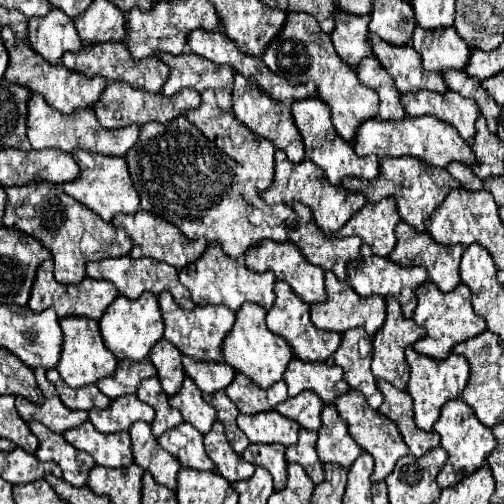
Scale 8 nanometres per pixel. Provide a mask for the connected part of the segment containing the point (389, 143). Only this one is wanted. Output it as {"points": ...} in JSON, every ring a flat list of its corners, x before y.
{"points":[[408,116,398,122,384,122,380,118,366,120,356,134,354,150,360,156,376,154,378,158,414,156,414,158,420,158,422,162,426,162,430,166,438,166,438,168,446,168,450,162,464,162,466,166,476,164,470,144,460,138,456,128,438,118,432,118,432,116,418,116,418,118]]}

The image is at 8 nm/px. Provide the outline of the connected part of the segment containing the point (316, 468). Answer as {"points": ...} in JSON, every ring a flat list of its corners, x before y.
{"points":[[300,430,298,444,290,446,286,450,286,462,296,462,296,464,304,466,304,470,312,478,312,482,320,484,324,480,324,466,316,454,316,438,318,438,316,432]]}

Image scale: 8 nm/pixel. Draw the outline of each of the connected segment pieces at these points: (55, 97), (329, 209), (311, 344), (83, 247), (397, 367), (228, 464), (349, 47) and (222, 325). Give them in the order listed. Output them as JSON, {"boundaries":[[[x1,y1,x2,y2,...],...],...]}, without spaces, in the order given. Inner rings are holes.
{"boundaries":[[[2,26,2,42,10,56,10,62,8,62,8,68,4,74,6,80,16,82,24,88,28,86,28,90,42,94,46,98,46,102,50,106,54,106,56,110,60,110,62,114,74,114,76,110,82,110,82,108,92,110,92,106,96,104,96,96,104,94,104,86,106,86,104,78,100,78,100,76,86,78,78,72,70,72,68,68,64,68,60,64,50,64,44,58,40,58,40,54,36,54,26,42,18,40,14,36,14,32,12,34,6,34,6,32,12,32,12,30,8,26]],[[280,150,276,152,276,174,274,174,274,184,262,192,262,198,264,202,268,202,270,206,276,206,280,202,284,204,292,204,292,202,302,202,306,204,310,210,312,210,312,216,318,224,318,228,324,232,324,234,334,234,338,232,344,222,348,222,364,204,366,204,366,198,364,194,360,192,348,192,344,190,342,186,334,186,330,184,326,178,324,178,324,170,320,170,320,166,316,166,314,162,310,160,304,160,300,164,294,164,286,158,282,158,278,162,278,154,282,154]],[[280,280,276,282,276,302,268,310,266,324,268,324,268,330,286,338,290,342,292,350,296,352,296,356,304,362,326,362,338,350,338,346,342,342,342,336,338,332,328,332,328,342,326,342,326,332,318,330,310,322,310,304,304,304,304,300,286,282,280,282],[326,346,328,346,328,354,322,354,326,350]],[[28,186,16,188,6,188,8,202,6,202,6,214,4,214,4,226,12,230,20,230,24,234,34,236,42,246,46,246,52,252,54,258,54,278,60,284,66,286,76,286,76,282,84,280,86,276,86,264,92,260,104,260,104,258,118,258,118,256,128,256,132,250,132,238,128,238,124,228,116,228,102,218,96,218,92,210,80,206,80,202,68,198,64,190,52,190,40,206,36,206,36,214,32,218,20,218,16,214,16,206,32,194]],[[386,296,386,322,384,326,376,332,374,336,374,356,372,356,372,374,376,376,376,380,388,380,390,384,394,384,396,388,404,390,406,384,408,384,408,378,410,378,410,370,408,370,408,364,404,356,404,349,406,347,412,347,418,338,424,338,424,326,418,326,413,319,402,319,401,307,396,298,392,296]],[[214,422,212,430,204,436,204,446,206,446,206,454,216,464,216,472,222,474,228,482,252,478,256,466,252,466,232,450,232,446,224,436,224,426,220,422]],[[338,10,334,14,334,20,336,20,336,28,330,36,334,48,348,66,356,68,362,62,362,58,372,56,372,46,368,42,370,16,354,16]],[[162,292,158,296,160,302,160,310,162,310,162,318,164,318,164,338,168,342,172,342,174,346,178,346,178,350,184,356,190,356,194,360,222,360,222,342,228,336,228,332,234,326,236,314,232,310,228,310,226,306,204,306,204,308,194,308,194,310,184,310,180,308,172,294]]]}

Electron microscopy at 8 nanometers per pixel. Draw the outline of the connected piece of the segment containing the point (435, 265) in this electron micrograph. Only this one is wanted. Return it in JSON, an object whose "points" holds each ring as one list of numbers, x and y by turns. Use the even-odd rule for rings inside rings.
{"points":[[400,222,396,226,396,236,398,236,398,244,390,254,390,260,394,264,398,264,398,266,424,266,428,270,430,280,444,292,450,292,460,284,460,260,462,260,462,252,464,252,464,248,460,244,450,246,450,254,448,254,448,248,436,244,428,232,418,232,414,226,408,226,406,222],[446,266,450,266,450,272,446,272,448,270]]}

